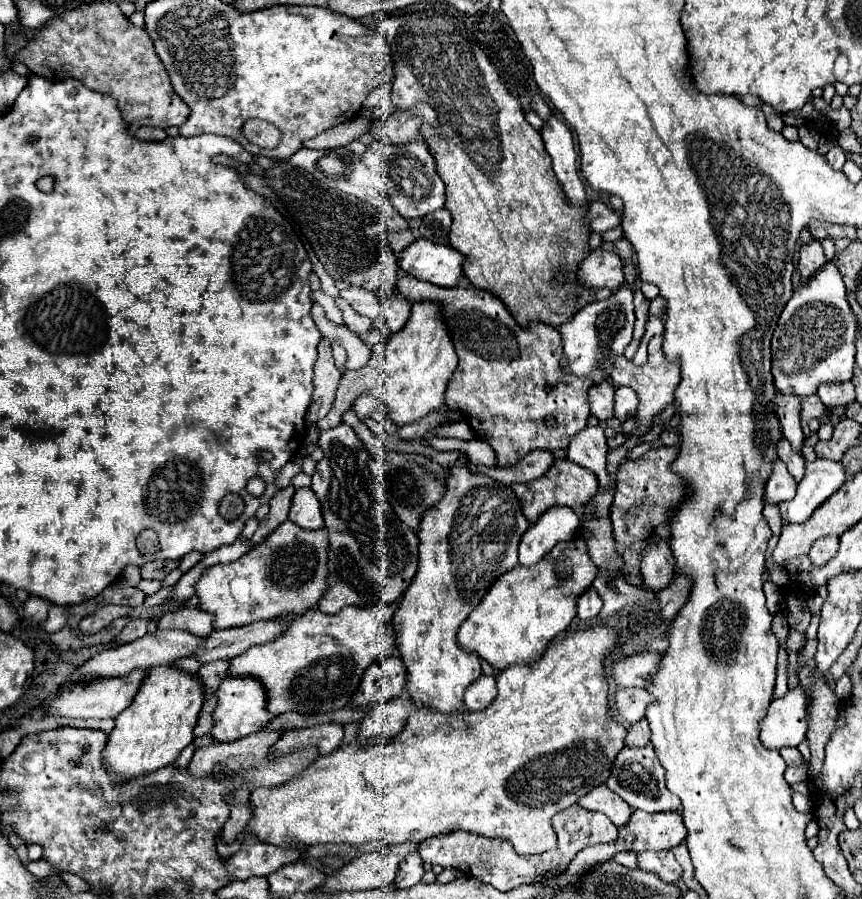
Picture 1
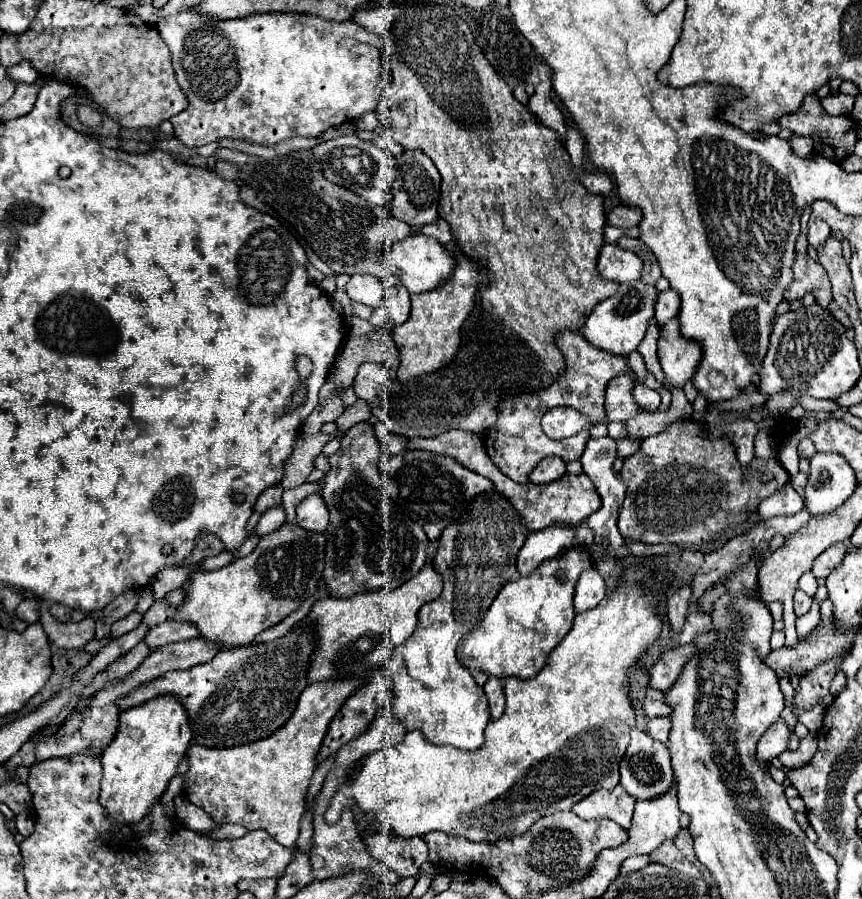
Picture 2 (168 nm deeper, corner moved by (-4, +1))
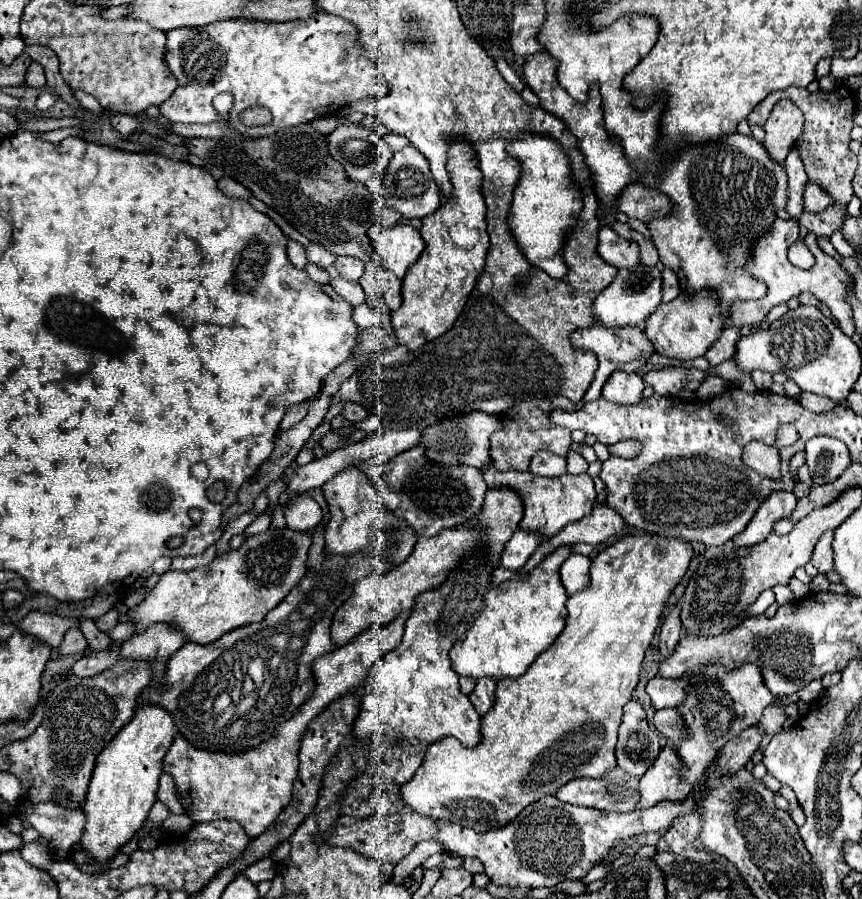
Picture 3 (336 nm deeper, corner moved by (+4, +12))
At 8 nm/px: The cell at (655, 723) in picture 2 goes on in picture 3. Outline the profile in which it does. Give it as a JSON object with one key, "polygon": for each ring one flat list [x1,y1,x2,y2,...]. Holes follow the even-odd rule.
{"polygon":[[660,709,654,715,654,727,674,745,678,747,684,741,684,735,688,735,688,731,684,731,684,721,680,719,680,713,676,709]]}

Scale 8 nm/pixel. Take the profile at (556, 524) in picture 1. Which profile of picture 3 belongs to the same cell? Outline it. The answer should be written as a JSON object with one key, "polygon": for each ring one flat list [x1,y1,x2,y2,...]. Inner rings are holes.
{"polygon":[[518,529,502,551,502,557,500,557,502,567,512,569,512,571,520,569,528,561,528,557,538,549,540,541,542,541,542,537,538,533,534,535,534,533]]}

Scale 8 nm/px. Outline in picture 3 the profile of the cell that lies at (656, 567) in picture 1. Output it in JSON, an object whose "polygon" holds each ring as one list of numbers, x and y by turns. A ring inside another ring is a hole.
{"polygon":[[674,607,672,613,664,619,662,623,662,631,660,631,660,653,662,653,662,661,672,655,672,651,676,649,676,643,680,641,680,631,682,631,682,625,680,625,680,609]]}

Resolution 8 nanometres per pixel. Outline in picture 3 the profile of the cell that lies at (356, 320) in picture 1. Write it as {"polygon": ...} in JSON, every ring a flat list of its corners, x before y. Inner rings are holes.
{"polygon":[[336,277,336,279,330,279,330,285,336,289,336,293,342,297,342,299,346,299,352,307,356,307,356,305,360,305,360,303,364,303,364,291,362,291,362,287,358,285,358,283,352,283,352,281,348,281,348,279,344,279,344,277]]}

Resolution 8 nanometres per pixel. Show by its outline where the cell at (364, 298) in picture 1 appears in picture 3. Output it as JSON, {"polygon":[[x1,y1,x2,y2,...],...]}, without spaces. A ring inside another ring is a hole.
{"polygon":[[336,257,334,267,338,273,350,281,358,281,364,275,364,263,356,257]]}

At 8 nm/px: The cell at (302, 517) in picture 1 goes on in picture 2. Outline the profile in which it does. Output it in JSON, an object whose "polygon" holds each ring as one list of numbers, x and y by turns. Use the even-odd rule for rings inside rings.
{"polygon":[[318,494,306,496,296,508,296,522,304,530,324,532,328,526,328,510,326,510,322,496,318,496]]}

